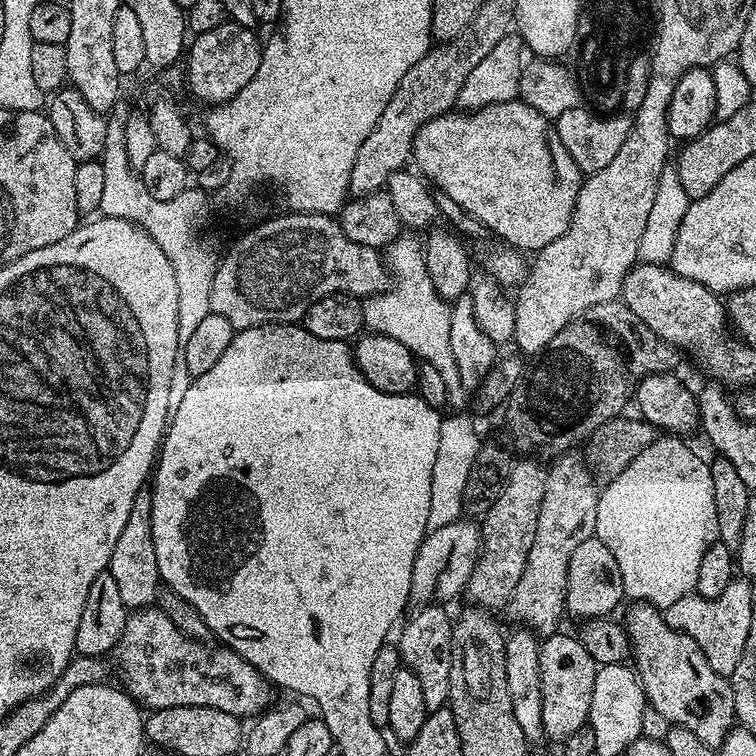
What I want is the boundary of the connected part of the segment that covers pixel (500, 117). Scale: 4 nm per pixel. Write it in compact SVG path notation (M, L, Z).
M519 98L510 102L502 102L501 104L491 104L485 108L478 108L472 111L453 110L445 112L444 115L426 122L422 126L422 130L418 130L418 134L414 138L412 160L414 164L417 164L415 167L437 189L440 187L439 191L443 195L454 198L454 202L458 202L458 206L462 206L462 210L466 210L466 214L470 214L485 230L489 233L493 232L500 239L497 241L503 242L509 248L519 248L525 254L535 254L541 248L550 246L550 242L554 242L554 238L566 234L566 230L570 226L570 218L574 214L574 206L576 205L576 199L580 193L580 185L582 183L582 173L578 170L574 158L570 158L570 154L566 154L566 146L562 146L562 138L558 138L553 121L549 117L538 114L538 110L534 110Z

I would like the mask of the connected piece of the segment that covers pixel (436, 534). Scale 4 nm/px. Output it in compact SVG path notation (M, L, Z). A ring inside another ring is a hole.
M461 518L450 522L450 526L433 528L425 535L418 546L410 578L410 597L417 605L448 602L444 600L452 600L467 589L476 559L480 557L480 534L477 525L475 528L467 518Z

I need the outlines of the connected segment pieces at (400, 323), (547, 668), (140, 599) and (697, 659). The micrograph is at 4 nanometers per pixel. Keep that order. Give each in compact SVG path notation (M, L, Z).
M401 234L388 245L386 263L394 281L394 290L380 292L363 301L364 327L369 333L402 342L402 346L410 349L417 361L438 369L438 374L442 374L442 382L446 382L449 405L453 409L460 408L467 400L469 403L470 392L462 386L462 377L458 374L458 365L450 350L452 310L449 301L443 300L438 290L434 290L434 282L430 282L430 274L426 270L421 241L412 236L415 235Z
M557 634L554 636L543 637L540 646L540 677L542 678L542 726L544 735L550 741L562 742L574 734L574 730L585 727L589 723L591 695L594 691L595 674L598 665L590 654L586 654L586 646L575 635L563 636Z
M151 491L140 492L138 498L134 498L134 506L130 506L130 518L126 518L126 526L122 526L122 534L114 546L114 554L106 570L114 582L118 582L122 602L129 610L139 610L157 603L162 581L158 570L158 554L154 554Z
M643 602L633 603L631 607L626 619L632 643L631 659L636 660L634 671L639 677L647 707L658 710L669 725L686 726L686 730L698 734L706 746L719 749L726 734L737 723L731 683L716 675L694 638L675 632L665 622L661 609Z

